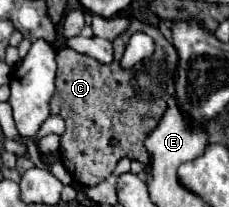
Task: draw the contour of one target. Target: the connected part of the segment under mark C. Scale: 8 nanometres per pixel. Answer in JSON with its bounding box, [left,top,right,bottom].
[51,21,179,185]

